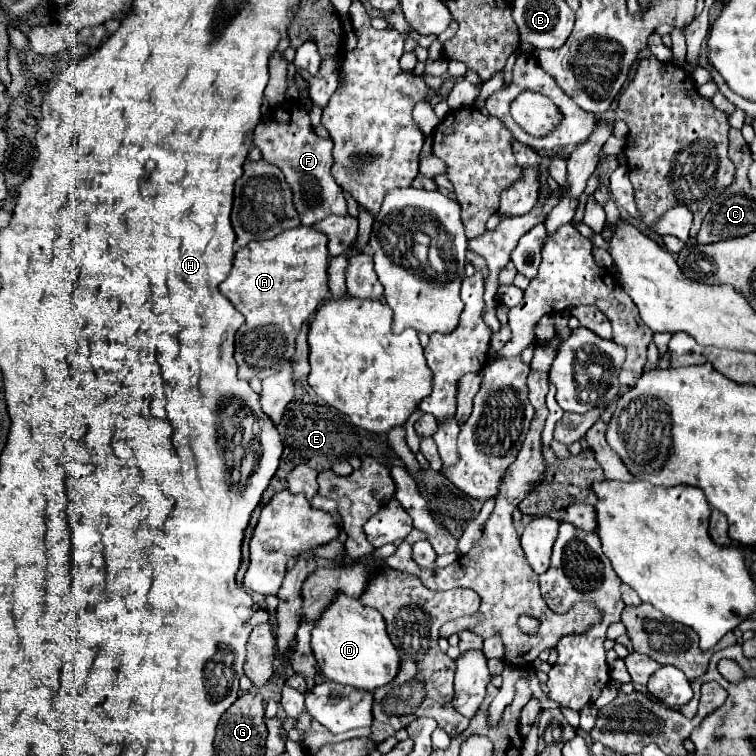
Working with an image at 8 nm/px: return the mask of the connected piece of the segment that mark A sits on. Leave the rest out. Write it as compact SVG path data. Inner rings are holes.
M298 226L294 232L282 232L274 240L262 240L248 244L236 252L234 266L228 278L220 284L220 292L226 294L232 304L244 314L246 322L236 332L236 350L234 360L238 364L238 376L242 380L268 378L282 370L282 366L294 354L294 340L302 330L302 324L314 314L318 304L330 294L328 290L328 248L326 236L314 228Z

